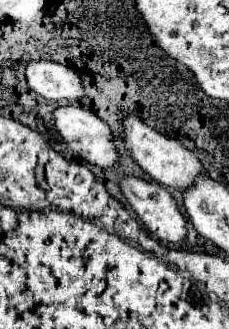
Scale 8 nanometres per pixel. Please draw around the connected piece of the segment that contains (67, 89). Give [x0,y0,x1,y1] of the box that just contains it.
[25,60,85,104]

